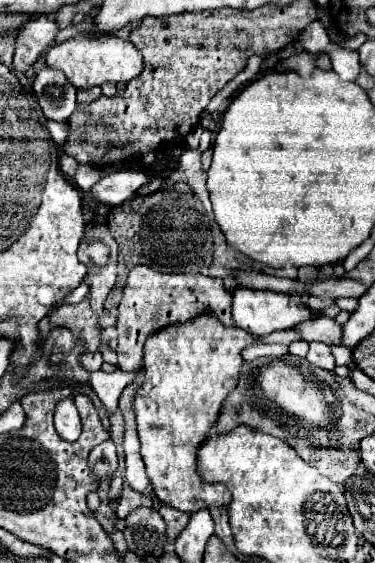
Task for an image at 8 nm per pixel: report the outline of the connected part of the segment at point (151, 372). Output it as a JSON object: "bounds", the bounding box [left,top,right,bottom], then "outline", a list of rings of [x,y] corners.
{"bounds":[134,314,258,514],"outline":[[[204,314],[190,324],[168,326],[146,340],[144,346],[144,380],[134,398],[136,432],[140,438],[140,454],[146,464],[146,474],[154,486],[156,498],[180,512],[194,514],[202,508],[228,508],[230,490],[224,484],[208,484],[198,472],[198,448],[202,440],[208,440],[212,428],[218,422],[220,406],[228,392],[238,384],[238,372],[242,366],[242,348],[248,344],[258,344],[256,336],[242,332],[238,328],[228,328],[220,324],[214,316]]]}

